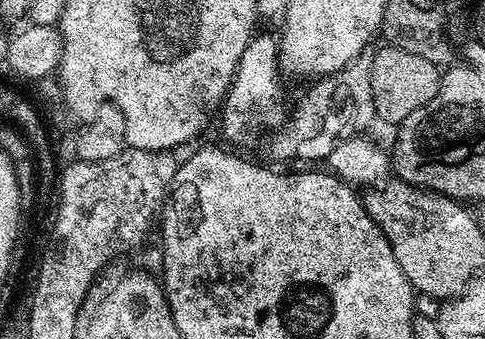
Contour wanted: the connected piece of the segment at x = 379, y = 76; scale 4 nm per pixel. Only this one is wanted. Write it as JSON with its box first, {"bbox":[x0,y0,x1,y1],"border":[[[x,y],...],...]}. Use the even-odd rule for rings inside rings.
{"bbox":[370,46,441,126],"border":[[[383,46],[372,52],[372,69],[370,70],[370,87],[374,90],[374,110],[376,120],[399,126],[414,110],[426,106],[434,94],[438,94],[441,69],[434,62],[418,58],[409,51]]]}

